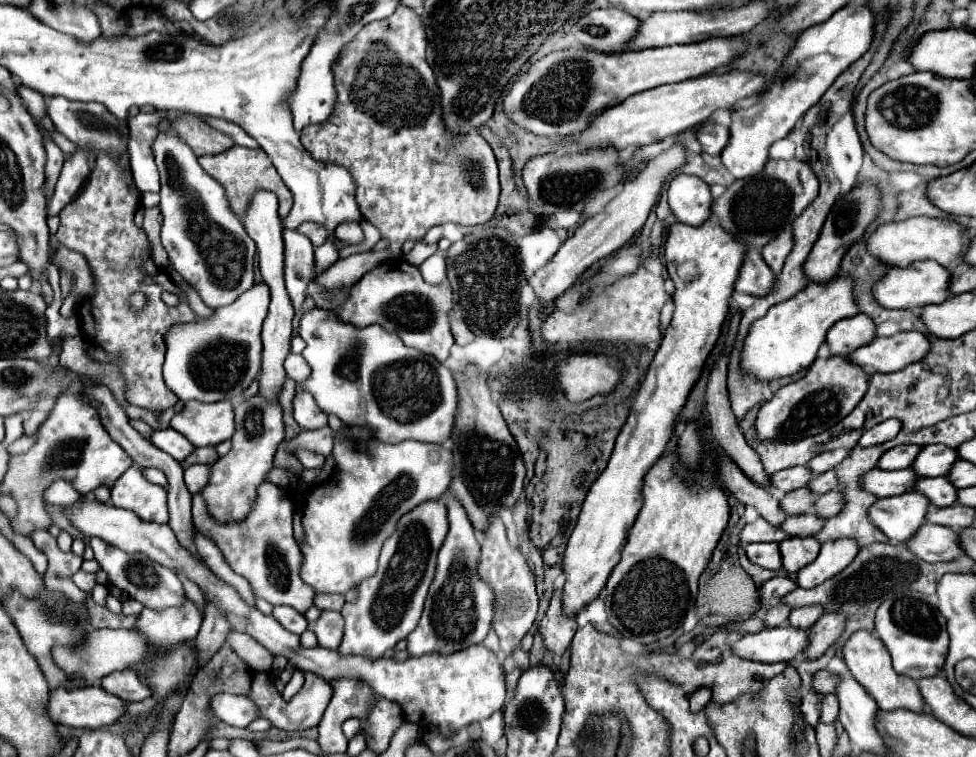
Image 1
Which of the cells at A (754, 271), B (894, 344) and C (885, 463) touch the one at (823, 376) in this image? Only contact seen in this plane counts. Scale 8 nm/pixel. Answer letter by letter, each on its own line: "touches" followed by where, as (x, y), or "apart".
A: apart
B: touches (858, 366)
C: apart

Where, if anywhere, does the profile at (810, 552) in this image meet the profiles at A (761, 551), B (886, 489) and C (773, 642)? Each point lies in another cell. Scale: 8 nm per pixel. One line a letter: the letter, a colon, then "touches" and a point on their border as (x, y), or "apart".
A: touches (780, 555)
B: apart
C: apart

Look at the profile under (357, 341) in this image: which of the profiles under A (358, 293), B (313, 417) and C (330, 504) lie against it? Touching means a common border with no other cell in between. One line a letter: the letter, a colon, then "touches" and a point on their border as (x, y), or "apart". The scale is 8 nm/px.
A: touches (388, 332)
B: touches (314, 400)
C: touches (409, 439)

